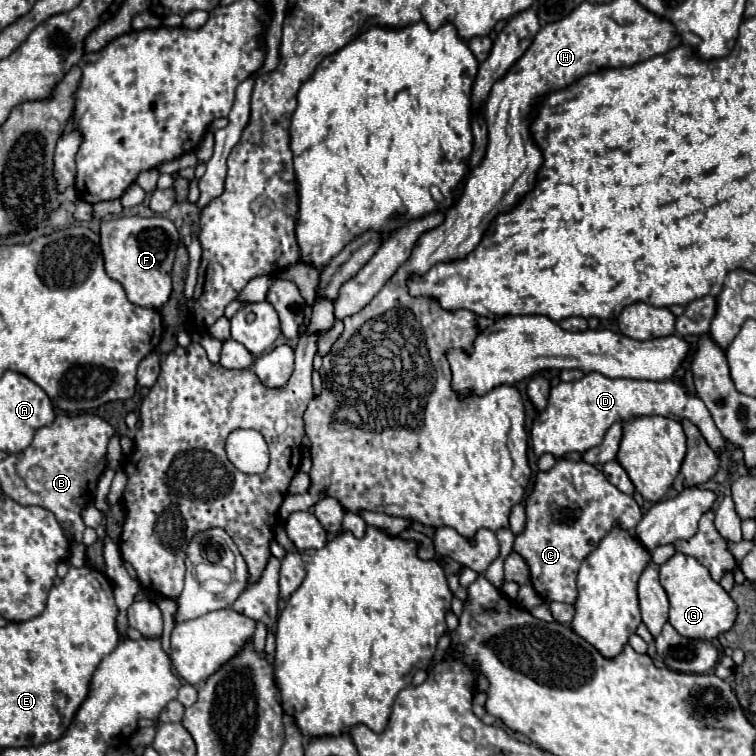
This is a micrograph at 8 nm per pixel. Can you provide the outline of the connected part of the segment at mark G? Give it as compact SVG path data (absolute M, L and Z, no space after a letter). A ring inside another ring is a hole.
M674 554L666 564L660 566L660 584L664 586L670 600L670 624L680 636L712 642L734 626L736 604L728 592L710 578L708 568L704 568L696 558Z

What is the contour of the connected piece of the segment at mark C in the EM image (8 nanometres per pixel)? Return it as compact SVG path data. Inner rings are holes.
M558 458L552 470L536 476L532 494L526 500L526 530L516 536L514 552L530 566L532 586L544 600L574 604L580 564L614 526L634 532L640 518L642 510L636 500L616 490L592 464Z

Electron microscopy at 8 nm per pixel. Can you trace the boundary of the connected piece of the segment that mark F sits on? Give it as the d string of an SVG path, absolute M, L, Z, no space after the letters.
M122 216L104 220L100 224L100 248L104 256L106 274L120 282L126 298L142 308L160 310L172 292L172 262L176 254L176 246L180 242L176 226L166 216Z

